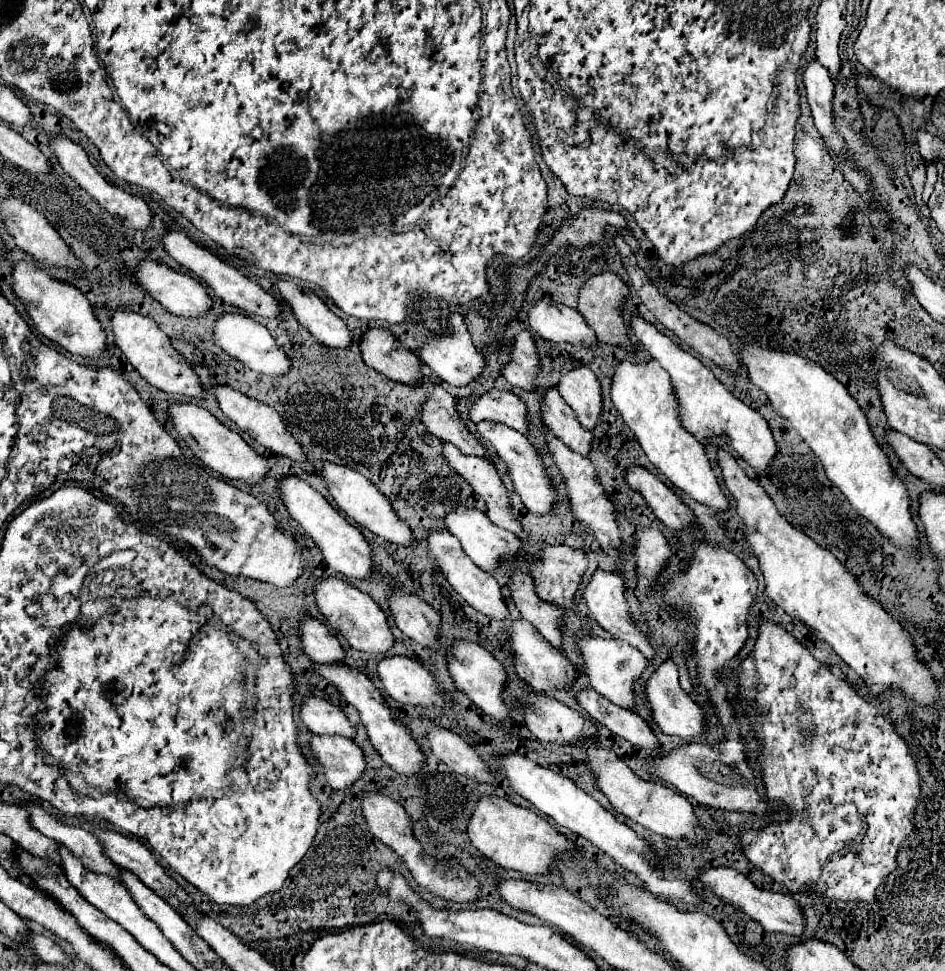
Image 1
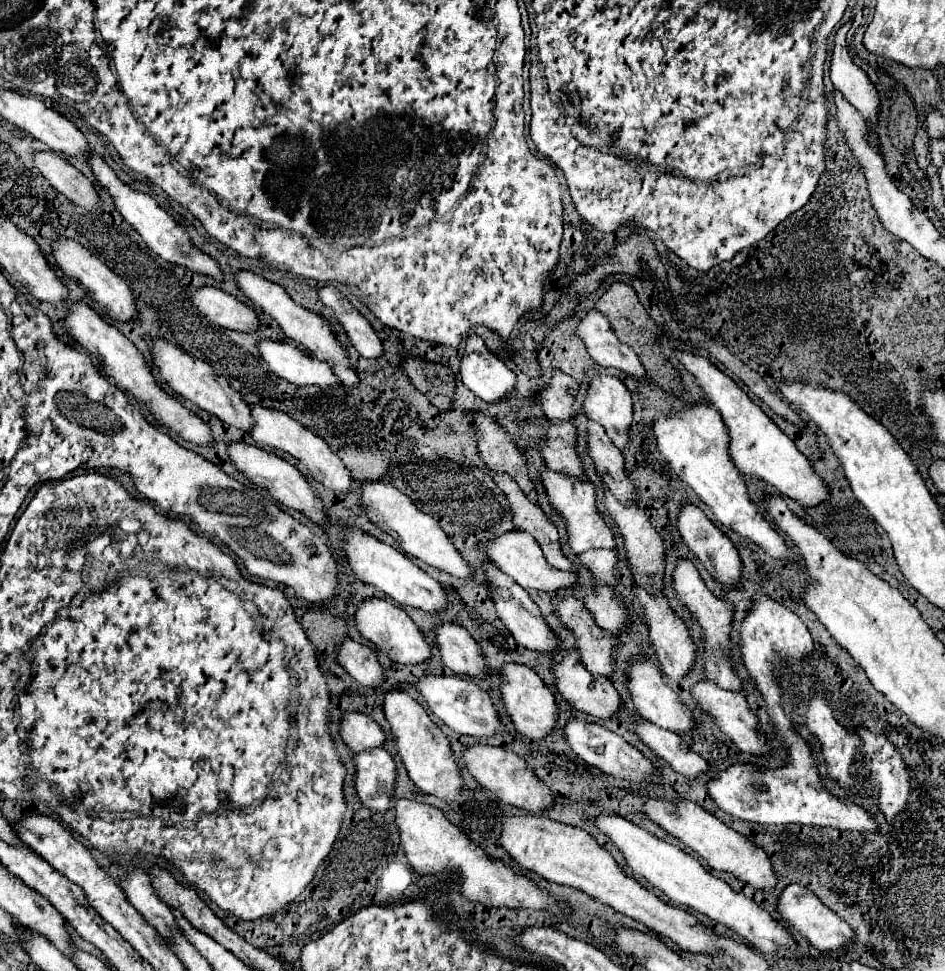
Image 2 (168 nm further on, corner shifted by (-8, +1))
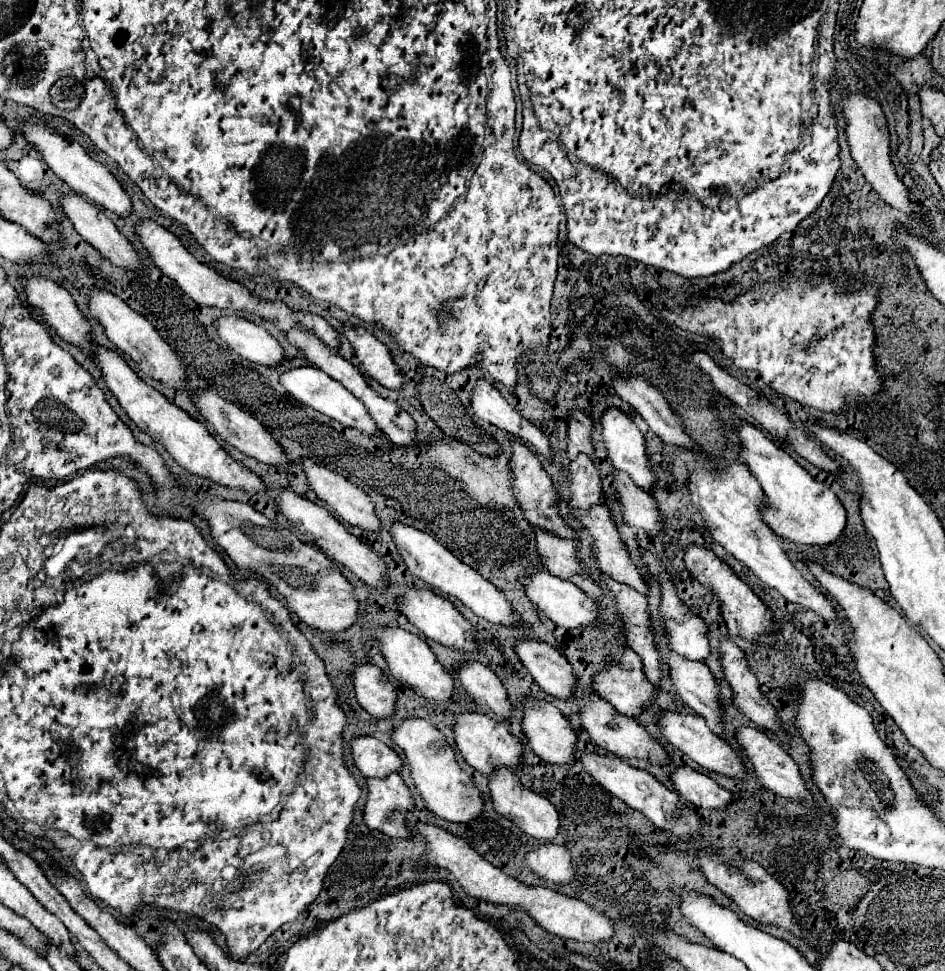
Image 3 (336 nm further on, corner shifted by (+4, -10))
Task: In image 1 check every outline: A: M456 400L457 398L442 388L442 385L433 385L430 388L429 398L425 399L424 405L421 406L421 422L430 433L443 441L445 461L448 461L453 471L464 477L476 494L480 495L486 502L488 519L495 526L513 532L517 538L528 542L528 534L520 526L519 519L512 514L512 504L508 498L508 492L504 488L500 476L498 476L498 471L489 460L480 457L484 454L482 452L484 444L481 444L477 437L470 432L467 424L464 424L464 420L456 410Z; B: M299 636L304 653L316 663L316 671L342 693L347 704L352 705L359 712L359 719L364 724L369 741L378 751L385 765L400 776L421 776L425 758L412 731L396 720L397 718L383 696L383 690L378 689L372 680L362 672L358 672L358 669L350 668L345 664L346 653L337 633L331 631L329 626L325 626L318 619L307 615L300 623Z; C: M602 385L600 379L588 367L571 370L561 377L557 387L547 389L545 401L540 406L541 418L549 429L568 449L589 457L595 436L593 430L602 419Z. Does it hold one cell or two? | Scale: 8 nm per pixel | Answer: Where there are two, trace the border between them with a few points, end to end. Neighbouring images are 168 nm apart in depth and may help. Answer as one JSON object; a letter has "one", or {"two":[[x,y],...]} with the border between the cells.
{"A":{"two":[[443,441],[451,442],[463,453],[479,456]]},"B":{"two":[[344,663],[330,664],[316,664]]},"C":{"two":[[557,387],[557,391],[571,408],[579,423],[591,431]]}}

